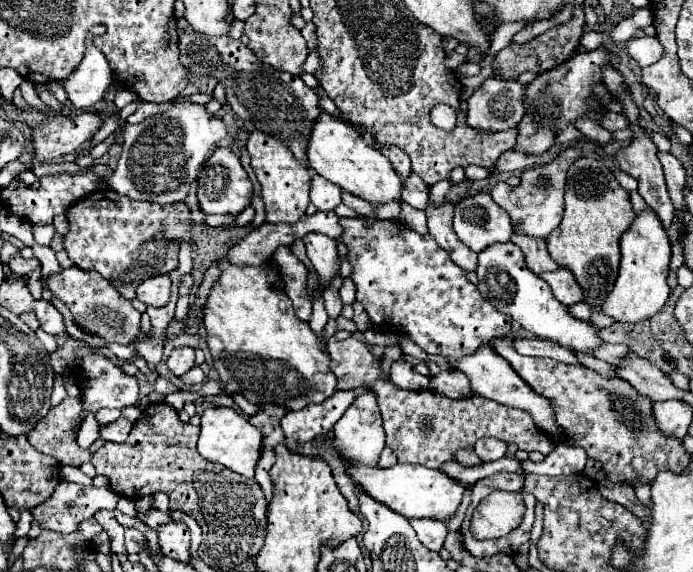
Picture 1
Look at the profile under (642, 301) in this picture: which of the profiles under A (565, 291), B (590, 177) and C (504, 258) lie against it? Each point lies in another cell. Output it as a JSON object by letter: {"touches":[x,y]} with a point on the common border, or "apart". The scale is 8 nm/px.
{"A":{"touches":[577,303]},"B":{"touches":[618,267]},"C":{"touches":[576,315]}}

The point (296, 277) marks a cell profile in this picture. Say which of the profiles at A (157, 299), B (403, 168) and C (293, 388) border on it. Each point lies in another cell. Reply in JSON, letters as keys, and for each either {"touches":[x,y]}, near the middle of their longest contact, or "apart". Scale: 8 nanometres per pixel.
{"A":"apart","B":"apart","C":{"touches":[293,307]}}

